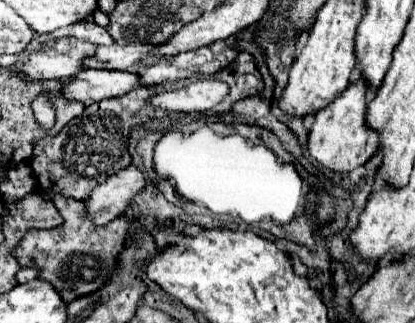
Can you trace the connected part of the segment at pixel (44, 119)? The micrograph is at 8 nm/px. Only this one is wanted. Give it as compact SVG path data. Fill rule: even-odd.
M40 94L40 96L34 100L32 110L34 110L36 122L38 122L38 126L40 126L42 130L50 130L50 128L54 126L54 122L56 122L56 118L54 118L56 108L54 108L52 100L48 98L48 94Z

